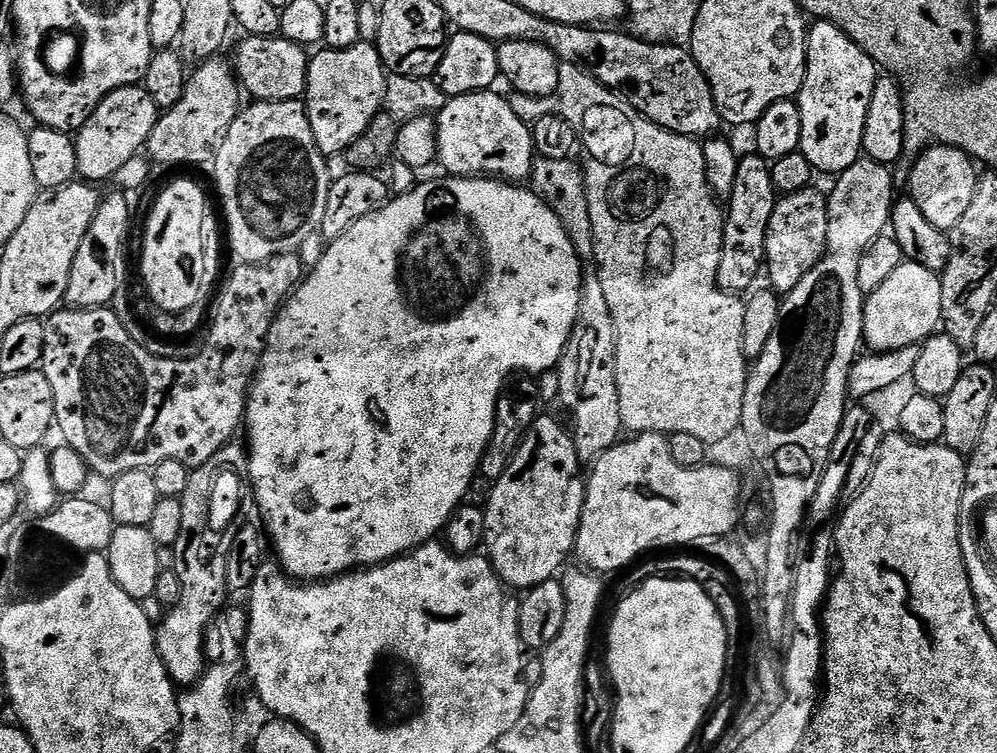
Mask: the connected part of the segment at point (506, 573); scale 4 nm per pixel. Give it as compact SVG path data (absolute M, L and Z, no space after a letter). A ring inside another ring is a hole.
M541 414L532 423L522 446L510 462L506 474L491 485L492 493L488 504L483 505L486 518L483 547L488 561L495 568L501 580L509 589L527 590L547 580L555 580L561 575L564 563L568 560L572 548L577 547L578 533L582 528L586 480L580 477L582 465L576 453L576 442L571 431L568 432L552 416Z

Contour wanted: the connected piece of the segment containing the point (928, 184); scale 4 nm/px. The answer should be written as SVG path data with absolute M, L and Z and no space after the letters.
M946 144L926 148L910 169L912 174L910 198L918 202L918 210L922 210L922 214L926 214L926 219L934 226L951 230L958 222L958 218L966 214L970 201L974 198L978 179L975 167L977 168L977 165L972 157L957 148L949 148Z

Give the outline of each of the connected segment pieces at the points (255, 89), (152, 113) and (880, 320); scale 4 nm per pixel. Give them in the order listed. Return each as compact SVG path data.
M245 35L244 41L236 48L234 59L234 75L239 81L241 89L252 95L253 101L262 100L300 100L305 95L308 87L308 62L309 53L300 44L285 40L283 36L250 36Z
M142 86L114 90L90 114L88 121L75 133L78 154L77 173L85 181L111 181L125 162L130 162L147 145L158 119L154 98Z
M905 263L878 286L878 290L867 293L864 301L864 344L867 345L873 353L893 352L899 348L905 348L911 344L920 344L933 335L941 327L942 318L942 282L939 275L926 266Z

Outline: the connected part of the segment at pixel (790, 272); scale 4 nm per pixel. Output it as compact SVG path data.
M809 186L798 190L789 196L780 196L774 206L774 214L770 214L770 226L766 230L766 280L768 280L777 293L787 294L818 266L822 254L826 250L826 226L828 225L828 198L822 191L815 192L815 187Z

